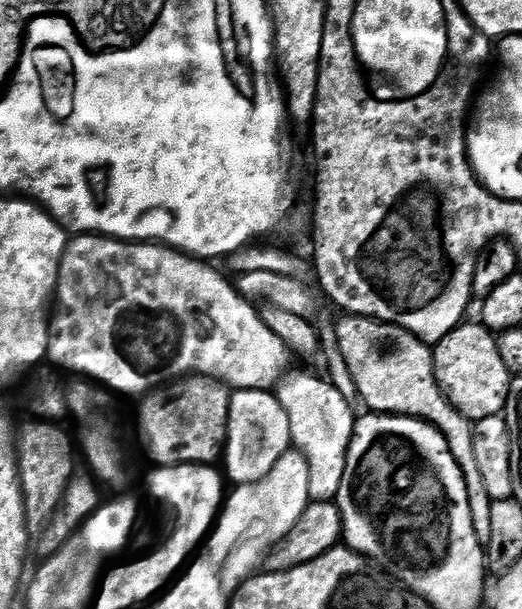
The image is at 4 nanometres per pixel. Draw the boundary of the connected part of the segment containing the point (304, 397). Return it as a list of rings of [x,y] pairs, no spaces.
[[[291,374],[281,380],[277,395],[288,412],[293,441],[309,463],[311,495],[318,501],[330,501],[337,498],[345,480],[357,416],[352,403],[330,381],[309,374]]]

